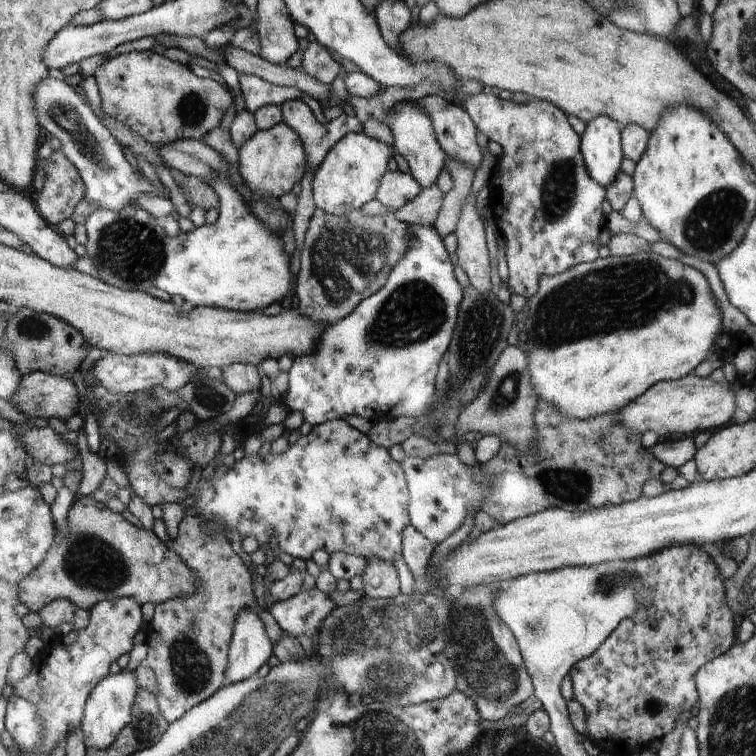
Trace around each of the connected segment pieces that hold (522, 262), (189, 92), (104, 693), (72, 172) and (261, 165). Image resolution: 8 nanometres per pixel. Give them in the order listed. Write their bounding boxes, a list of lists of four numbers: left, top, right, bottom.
[[458,92,604,299],[93,51,232,148],[82,670,138,750],[33,150,86,227],[237,123,307,198]]

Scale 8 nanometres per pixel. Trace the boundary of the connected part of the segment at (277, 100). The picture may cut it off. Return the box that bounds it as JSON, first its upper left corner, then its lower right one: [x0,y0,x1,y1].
[238,74,306,114]

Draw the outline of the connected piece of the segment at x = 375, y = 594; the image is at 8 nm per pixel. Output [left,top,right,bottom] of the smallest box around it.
[362,556,400,598]

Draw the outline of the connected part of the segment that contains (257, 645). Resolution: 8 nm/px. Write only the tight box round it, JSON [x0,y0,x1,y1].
[226,610,273,684]

